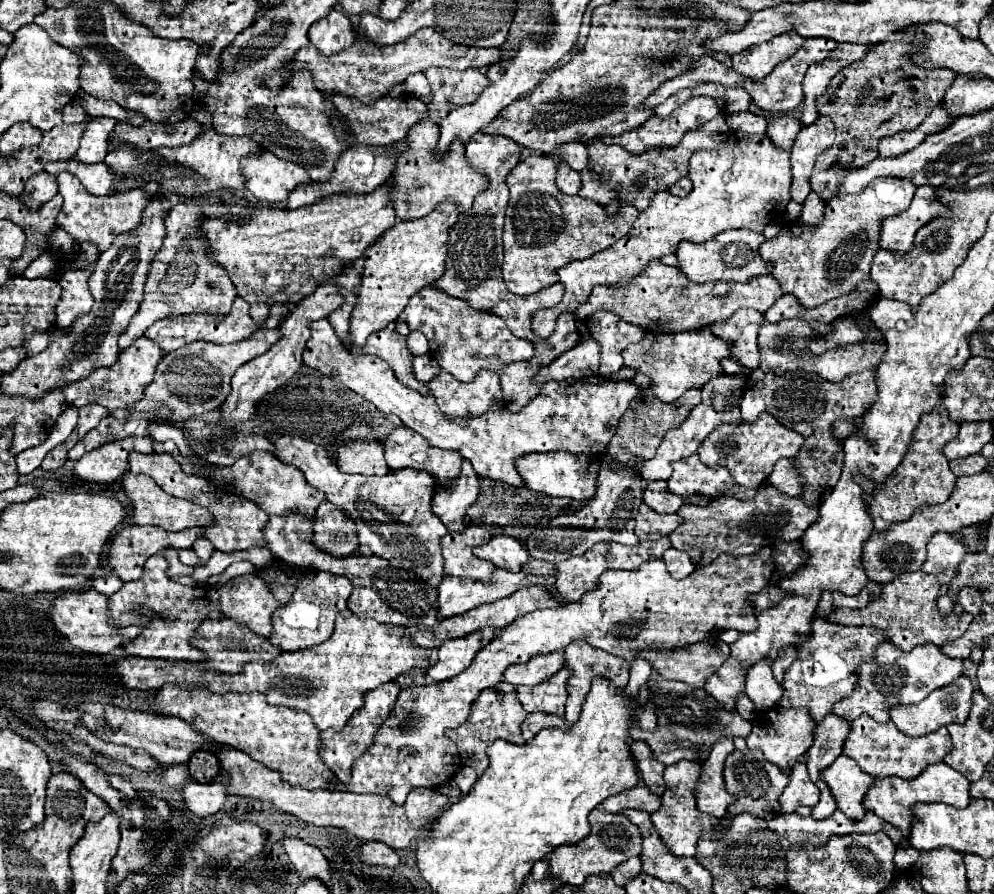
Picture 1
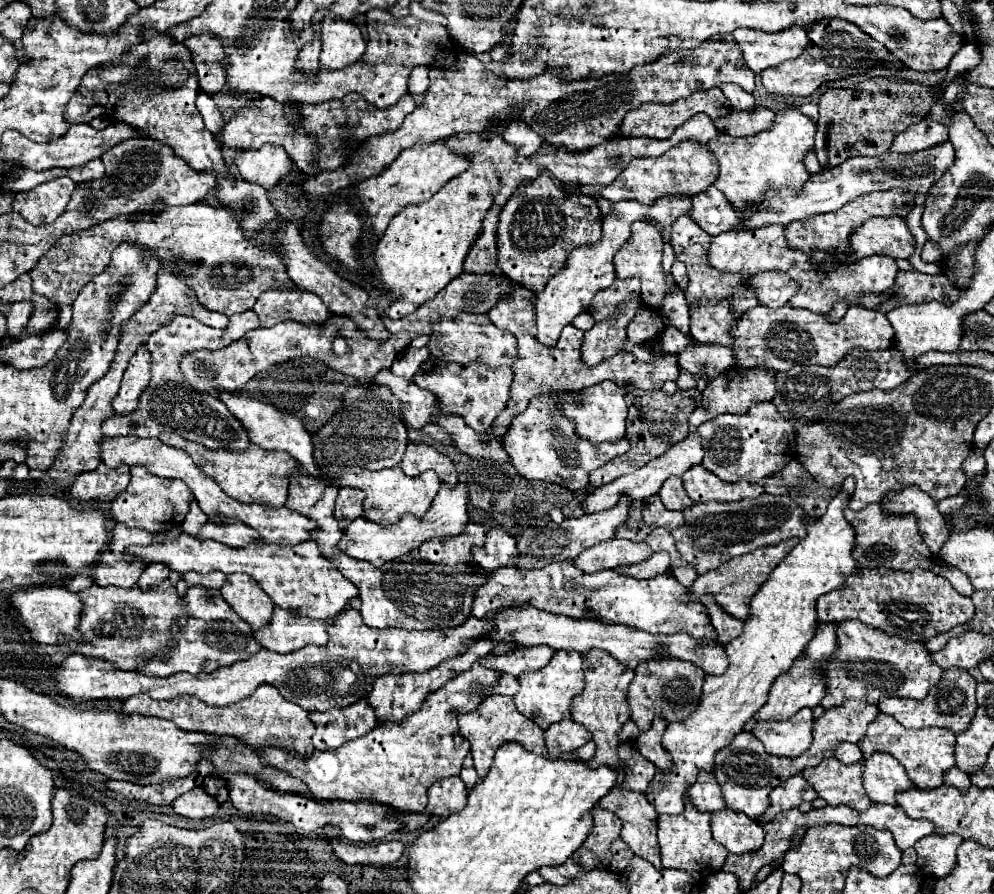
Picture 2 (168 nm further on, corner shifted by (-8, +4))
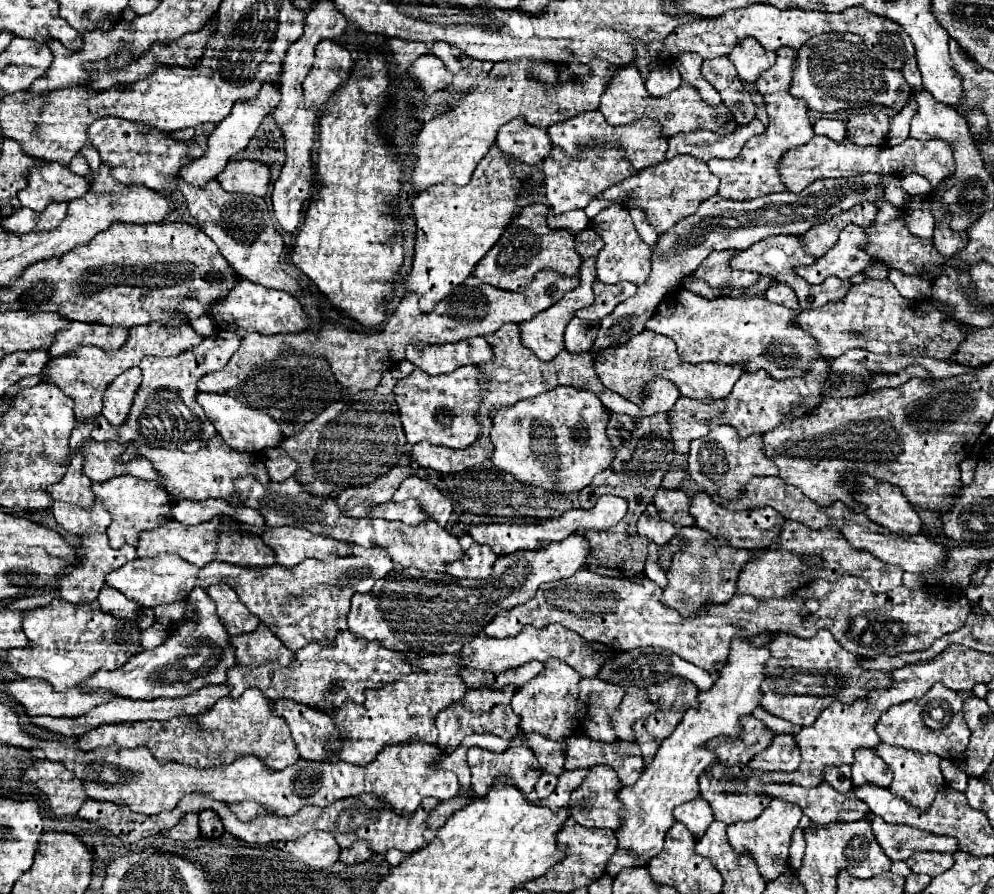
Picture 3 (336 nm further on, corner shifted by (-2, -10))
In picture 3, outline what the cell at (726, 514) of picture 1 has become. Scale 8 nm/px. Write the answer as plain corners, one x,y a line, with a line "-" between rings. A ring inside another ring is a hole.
680,527
676,539
682,539
682,551
674,553
668,571
668,585
662,593
662,603
680,611
682,615
694,615
700,607
710,603
726,603
736,593
736,579
742,567
752,559
754,551
738,551
722,539
706,535
700,527

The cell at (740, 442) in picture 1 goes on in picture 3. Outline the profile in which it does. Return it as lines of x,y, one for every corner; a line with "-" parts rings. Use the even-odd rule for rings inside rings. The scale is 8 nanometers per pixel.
720,425
706,437
694,439
690,443
688,473
700,489
710,495
718,495
722,503
730,503
730,499
738,499
742,487
746,487
754,475
778,475
778,467
774,467
774,461
762,451
762,433
754,433
742,439
734,427

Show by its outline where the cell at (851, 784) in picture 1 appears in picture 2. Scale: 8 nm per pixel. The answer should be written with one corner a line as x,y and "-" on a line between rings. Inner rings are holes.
828,757
820,765
804,769
802,777
828,805
848,805
864,811
872,801
862,787
862,769
862,761
856,765
840,765
840,761

